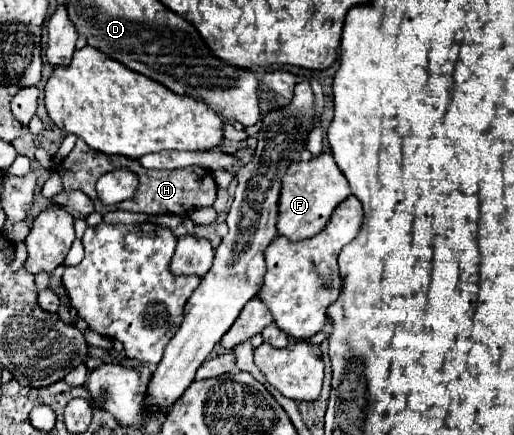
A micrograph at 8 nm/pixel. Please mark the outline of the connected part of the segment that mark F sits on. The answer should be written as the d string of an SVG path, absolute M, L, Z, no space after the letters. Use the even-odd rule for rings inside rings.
M323 152L309 162L293 162L281 180L277 234L291 240L305 240L309 236L315 236L323 230L325 222L329 222L337 204L343 202L349 194L349 184L345 182L339 166L333 162L331 152Z

